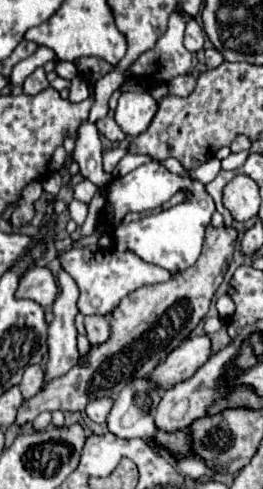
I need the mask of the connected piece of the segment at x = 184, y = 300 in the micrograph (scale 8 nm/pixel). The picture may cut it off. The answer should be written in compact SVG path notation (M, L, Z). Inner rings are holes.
M208 226L204 250L198 262L184 272L172 274L172 278L164 284L142 286L128 294L112 312L110 340L100 346L92 346L90 354L86 358L80 358L80 366L74 366L68 374L50 380L34 398L24 400L18 410L16 424L24 426L28 422L34 422L34 418L46 410L82 412L90 398L116 398L116 394L124 386L132 384L138 376L148 376L154 366L164 360L176 346L180 346L196 328L196 324L206 316L212 296L222 284L222 278L232 260L236 238L238 232L234 226Z

